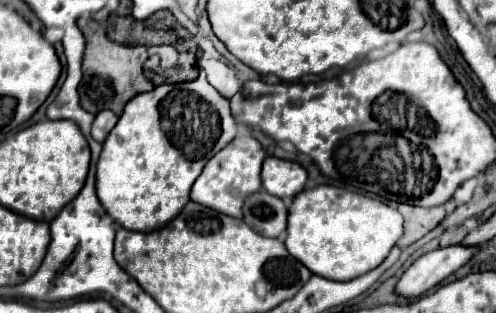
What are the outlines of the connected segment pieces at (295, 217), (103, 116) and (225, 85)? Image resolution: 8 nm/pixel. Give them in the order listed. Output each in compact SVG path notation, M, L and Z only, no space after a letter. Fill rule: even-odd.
M323 184L305 189L293 199L285 247L315 275L347 281L379 267L403 233L401 213L385 205L376 195L352 185Z
M101 111L101 113L95 117L95 121L93 121L91 135L93 135L99 143L103 143L105 137L109 135L109 131L117 125L117 121L119 121L119 117L117 117L113 111Z
M203 59L201 61L205 73L207 73L207 81L225 97L231 99L239 87L241 87L241 79L239 73L233 73L233 67L229 67L227 63L219 61L219 59Z

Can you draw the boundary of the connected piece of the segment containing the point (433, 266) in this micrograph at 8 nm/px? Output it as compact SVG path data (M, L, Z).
M445 247L421 255L399 279L395 293L401 297L421 297L425 291L439 285L445 277L465 265L479 247Z

